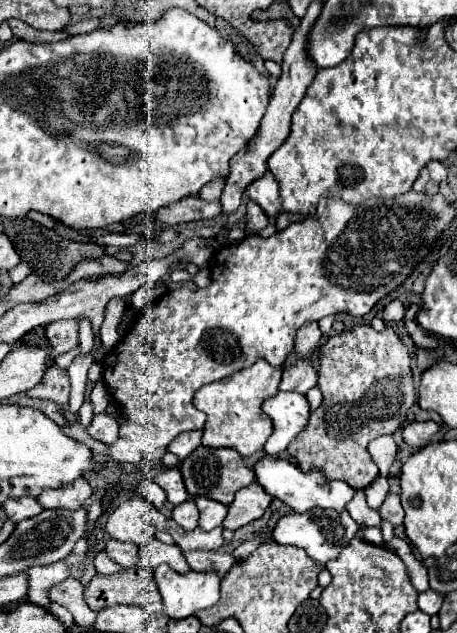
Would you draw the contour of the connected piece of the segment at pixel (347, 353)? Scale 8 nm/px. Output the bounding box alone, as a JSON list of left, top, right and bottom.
[287,324,417,490]

